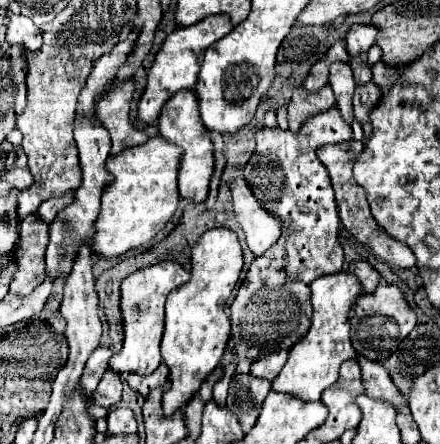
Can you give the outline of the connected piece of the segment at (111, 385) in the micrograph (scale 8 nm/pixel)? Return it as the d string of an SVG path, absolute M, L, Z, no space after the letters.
M106 370L106 374L102 376L102 382L92 392L92 402L98 406L104 406L104 408L112 408L120 400L122 390L122 380L120 380L118 372Z

